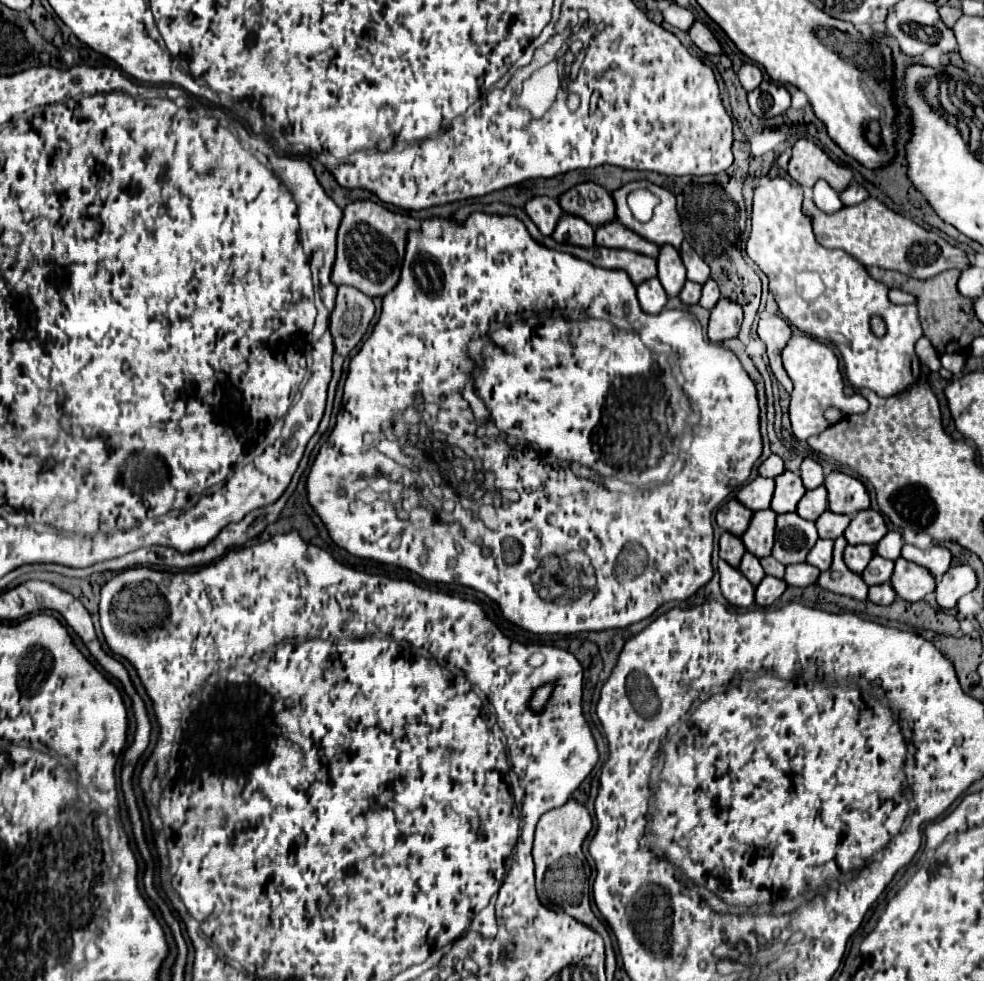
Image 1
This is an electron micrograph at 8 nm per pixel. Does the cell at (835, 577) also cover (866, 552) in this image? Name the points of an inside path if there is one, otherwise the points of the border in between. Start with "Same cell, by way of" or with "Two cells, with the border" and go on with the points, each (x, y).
Two cells, with the border (847, 545), (843, 553), (844, 562), (846, 563), (846, 566), (850, 568), (850, 570), (853, 570), (854, 572), (856, 572), (856, 574), (862, 575)

